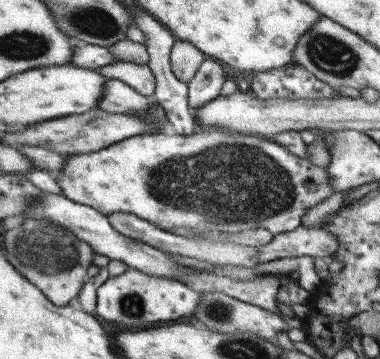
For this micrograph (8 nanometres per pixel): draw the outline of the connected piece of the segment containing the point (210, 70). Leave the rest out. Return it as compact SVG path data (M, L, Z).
M207 57L202 61L192 80L187 84L187 102L190 112L218 96L222 84L229 79L229 69L216 59Z

